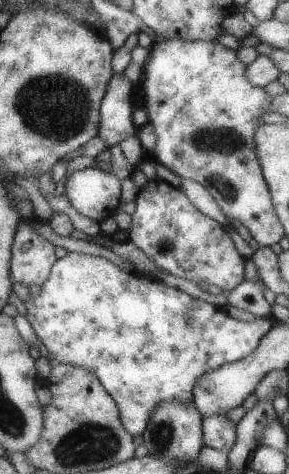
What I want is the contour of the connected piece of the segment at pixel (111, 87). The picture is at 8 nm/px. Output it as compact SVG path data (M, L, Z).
M123 74L112 75L106 93L102 97L98 109L98 137L104 139L109 147L118 145L120 141L134 134L132 123L132 103L130 88L132 83Z

